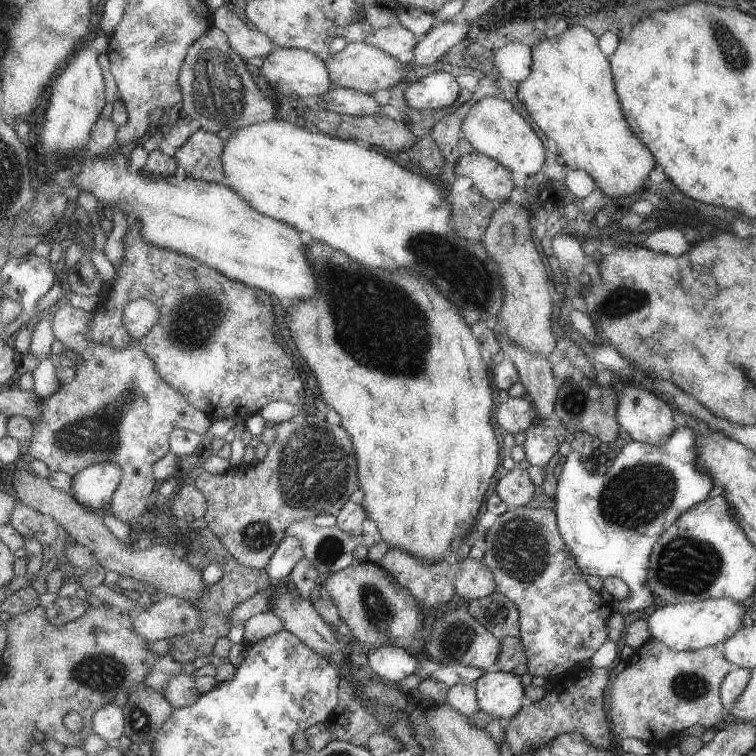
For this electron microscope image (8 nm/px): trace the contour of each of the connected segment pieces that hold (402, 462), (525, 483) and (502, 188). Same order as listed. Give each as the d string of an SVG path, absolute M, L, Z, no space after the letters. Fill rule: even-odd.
M308 238L308 243L313 272L317 272L317 284L321 284L321 296L295 304L295 308L287 312L285 324L291 330L291 336L301 356L315 372L323 398L331 404L331 408L335 408L343 416L343 426L353 438L358 474L361 476L359 482L367 494L361 504L367 510L369 518L376 522L379 536L389 545L389 548L399 548L403 552L409 552L427 564L437 564L449 557L452 559L455 551L453 544L457 542L457 538L467 536L477 523L481 500L485 502L485 496L487 496L485 492L489 492L491 484L494 483L493 477L503 457L499 456L498 434L495 434L495 428L491 424L491 418L495 412L496 386L491 382L487 362L483 362L481 342L473 336L463 312L447 296L441 296L441 290L435 284L431 284L431 280L425 280L417 272L409 272L409 270L397 270L397 272L377 270L367 276L369 268L361 266L357 260L351 260L345 252L335 250L325 242L313 241L312 238Z
M517 466L507 472L496 484L495 493L508 508L525 507L535 498L537 486L529 478L527 470L518 469Z
M480 152L465 153L454 168L457 176L471 178L473 187L492 201L506 201L511 198L513 185L512 170Z

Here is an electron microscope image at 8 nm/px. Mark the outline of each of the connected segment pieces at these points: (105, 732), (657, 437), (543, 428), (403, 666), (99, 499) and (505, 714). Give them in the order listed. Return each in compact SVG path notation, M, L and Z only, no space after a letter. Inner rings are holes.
M109 704L93 714L93 732L107 743L116 744L125 736L126 720L121 706Z
M631 383L619 391L617 416L621 426L635 440L662 445L677 430L675 412L667 402Z
M556 418L551 420L545 419L531 425L527 432L525 432L526 440L523 444L528 462L533 466L539 466L539 468L543 469L544 474L545 466L547 466L547 464L551 462L551 458L561 450L561 442L563 442L567 431L567 427L561 425L561 422Z
M385 646L366 652L368 656L368 664L373 668L373 672L379 676L383 682L396 684L401 682L403 678L411 676L420 668L417 658L409 654L403 648L395 648L395 646Z
M113 462L92 465L74 477L70 494L91 511L105 510L107 504L113 504L115 492L124 485L123 476L125 470Z
M491 670L475 686L481 711L502 722L509 722L524 708L525 686L516 673Z

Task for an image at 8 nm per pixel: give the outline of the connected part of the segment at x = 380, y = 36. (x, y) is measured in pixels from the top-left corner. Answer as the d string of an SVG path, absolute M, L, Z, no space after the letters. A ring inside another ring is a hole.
M401 25L379 29L367 28L364 34L367 44L381 48L383 52L387 52L389 56L395 56L404 65L411 65L413 50L420 42L420 38Z

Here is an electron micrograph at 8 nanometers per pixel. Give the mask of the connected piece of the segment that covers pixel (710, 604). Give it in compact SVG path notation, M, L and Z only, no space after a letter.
M709 599L697 603L662 605L648 617L653 640L669 646L675 651L699 651L706 647L723 646L745 626L747 606L731 599Z

